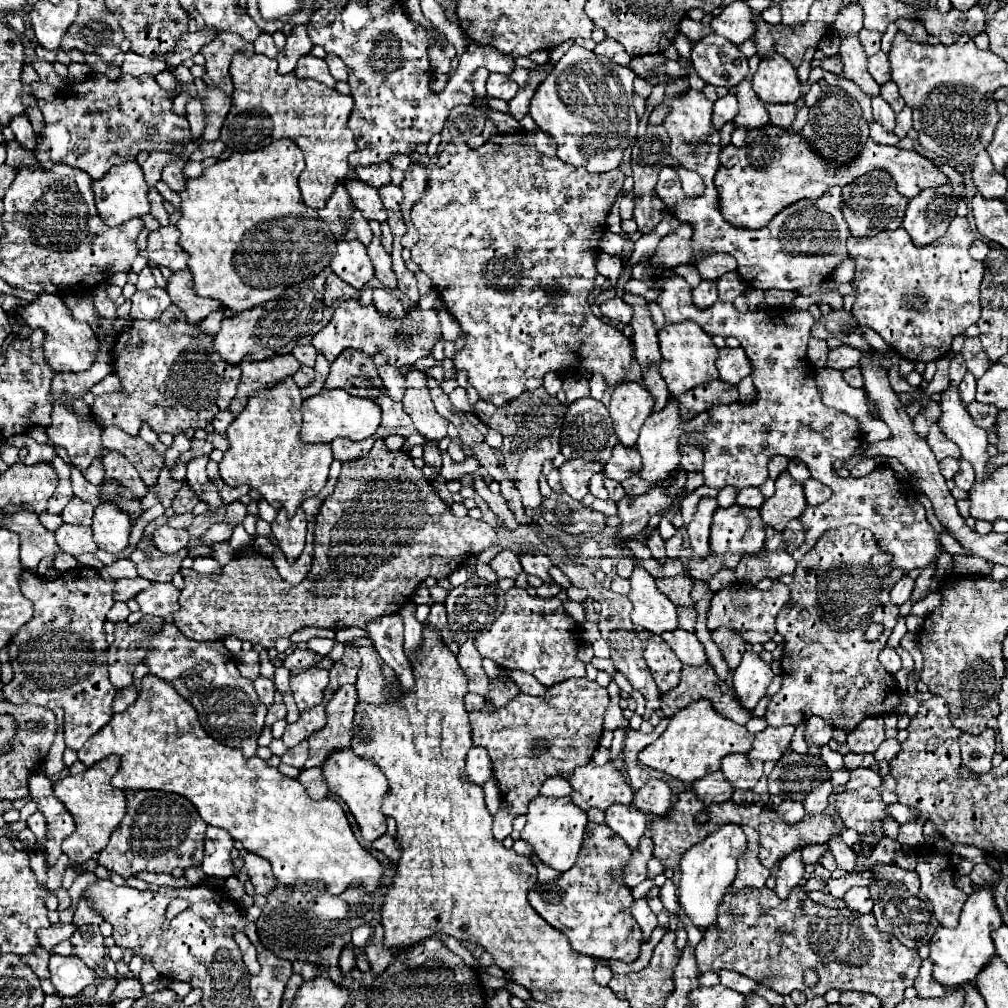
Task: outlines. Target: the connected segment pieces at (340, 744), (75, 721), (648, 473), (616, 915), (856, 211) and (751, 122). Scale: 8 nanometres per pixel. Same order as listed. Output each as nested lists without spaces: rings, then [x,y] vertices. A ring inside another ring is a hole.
[[[345,684],[333,692],[325,714],[327,724],[309,736],[309,758],[305,768],[321,766],[327,754],[337,748],[349,748],[353,738],[353,712],[357,704],[355,684]]]
[[[77,566],[73,570],[63,572],[57,580],[49,582],[39,582],[37,574],[23,572],[21,580],[21,592],[33,602],[35,614],[31,622],[27,622],[13,642],[9,644],[9,662],[13,666],[13,680],[3,686],[5,700],[11,704],[37,704],[43,708],[55,708],[61,706],[65,710],[65,744],[73,750],[79,750],[89,736],[93,736],[101,726],[105,726],[113,712],[111,712],[111,702],[115,698],[115,688],[109,682],[107,666],[105,666],[105,630],[103,622],[107,620],[109,608],[115,604],[113,592],[115,592],[115,582],[103,580],[97,570],[89,570],[85,566]],[[63,608],[73,608],[73,614],[63,628]]]
[[[673,398],[667,400],[665,408],[657,414],[651,414],[639,434],[639,440],[635,444],[635,448],[639,450],[641,458],[643,458],[643,468],[641,468],[641,478],[645,478],[647,482],[657,482],[661,478],[667,478],[669,472],[677,470],[679,460],[681,460],[681,444],[679,438],[681,436],[693,436],[693,438],[701,438],[701,442],[705,442],[705,428],[711,424],[711,416],[709,412],[701,412],[689,420],[683,420],[679,410],[677,410],[677,402],[673,402]]]
[[[589,822],[577,862],[571,870],[561,872],[553,882],[537,882],[527,894],[529,904],[539,916],[569,938],[575,952],[605,960],[633,962],[639,956],[641,928],[631,916],[631,890],[621,882],[623,868],[629,864],[631,856],[633,852],[629,846],[625,846],[609,826]]]
[[[885,172],[863,174],[843,188],[843,216],[853,236],[873,236],[883,230],[897,230],[903,222],[907,198],[897,192],[893,180]]]
[[[757,53],[753,55],[753,58],[749,58],[749,74],[733,88],[733,92],[739,100],[739,114],[733,118],[733,122],[735,122],[735,126],[745,126],[749,130],[769,124],[769,114],[751,86],[751,78],[753,78],[760,61],[761,56]]]

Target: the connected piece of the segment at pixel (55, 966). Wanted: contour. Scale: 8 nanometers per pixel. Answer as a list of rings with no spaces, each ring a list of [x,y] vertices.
[[[51,954],[49,970],[51,970],[51,982],[59,990],[59,996],[75,996],[85,986],[97,980],[95,972],[87,968],[85,962],[81,962],[77,956]]]

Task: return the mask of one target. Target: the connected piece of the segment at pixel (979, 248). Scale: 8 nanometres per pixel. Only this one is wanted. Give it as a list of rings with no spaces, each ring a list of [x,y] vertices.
[[[975,240],[973,242],[973,246],[971,246],[971,256],[975,258],[975,260],[979,260],[979,262],[985,262],[985,258],[987,258],[987,254],[989,254],[989,244],[985,244],[983,240]]]

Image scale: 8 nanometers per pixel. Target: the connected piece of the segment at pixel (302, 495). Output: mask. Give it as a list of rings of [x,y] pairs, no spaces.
[[[293,378],[281,380],[273,388],[257,390],[247,398],[245,408],[227,428],[229,450],[219,462],[219,472],[225,484],[251,486],[275,508],[285,508],[289,516],[301,506],[303,500],[317,496],[327,482],[329,466],[333,462],[333,450],[329,444],[305,444],[301,442],[301,390]]]

